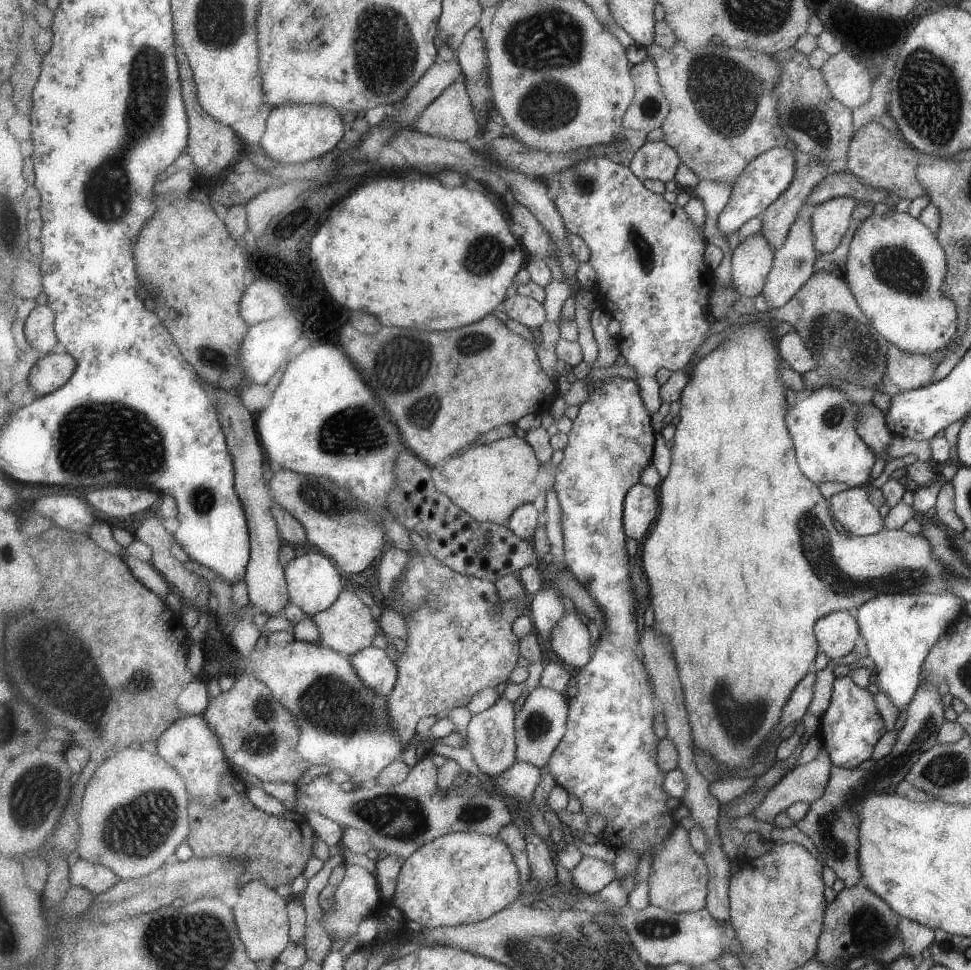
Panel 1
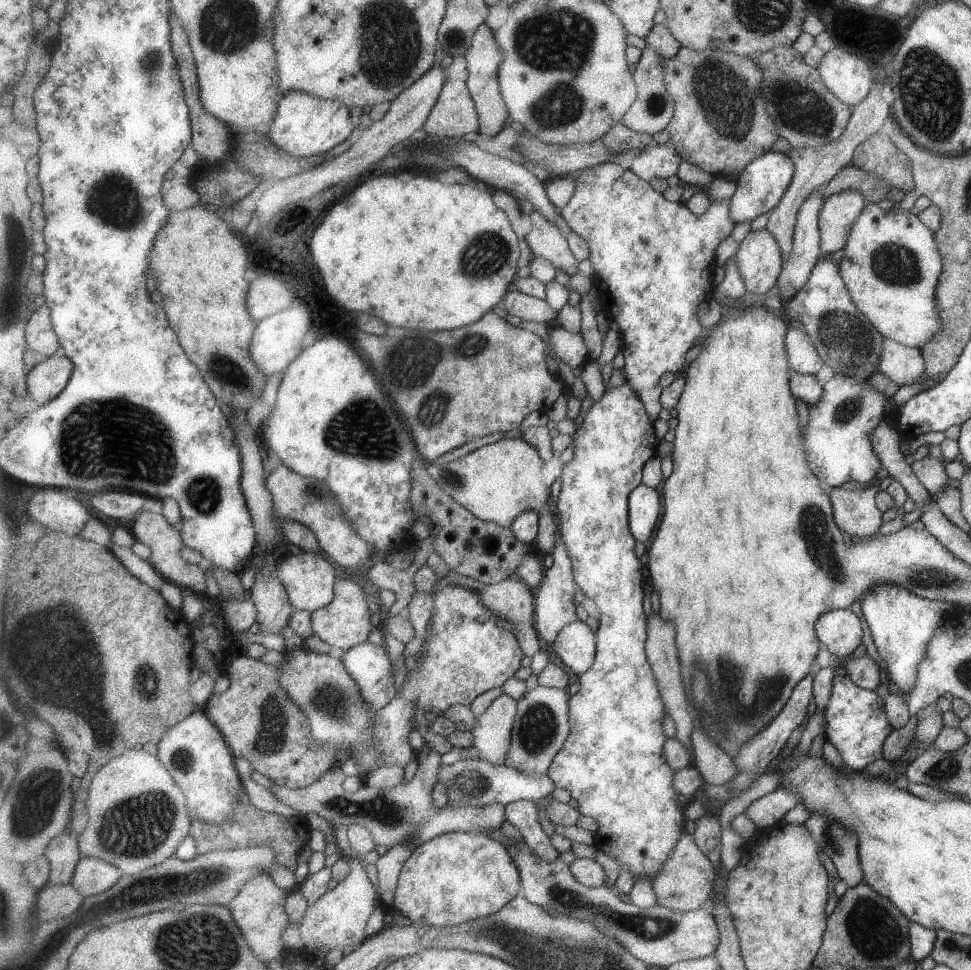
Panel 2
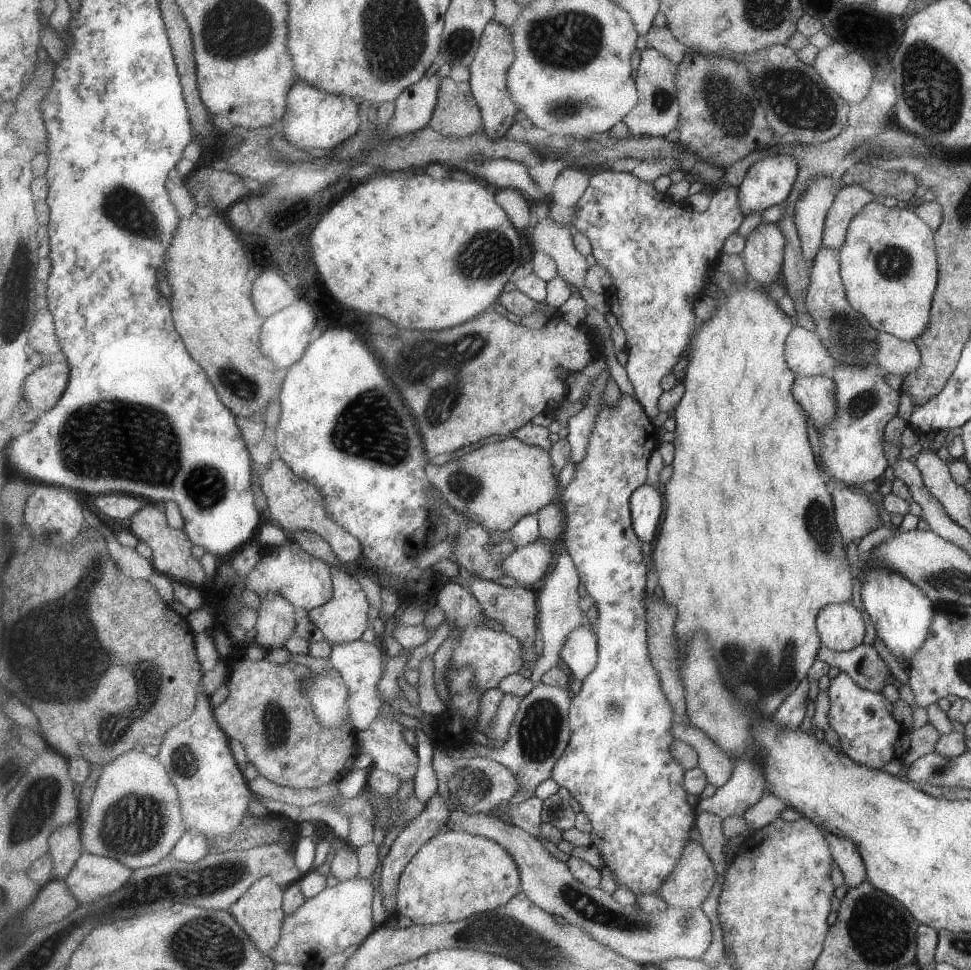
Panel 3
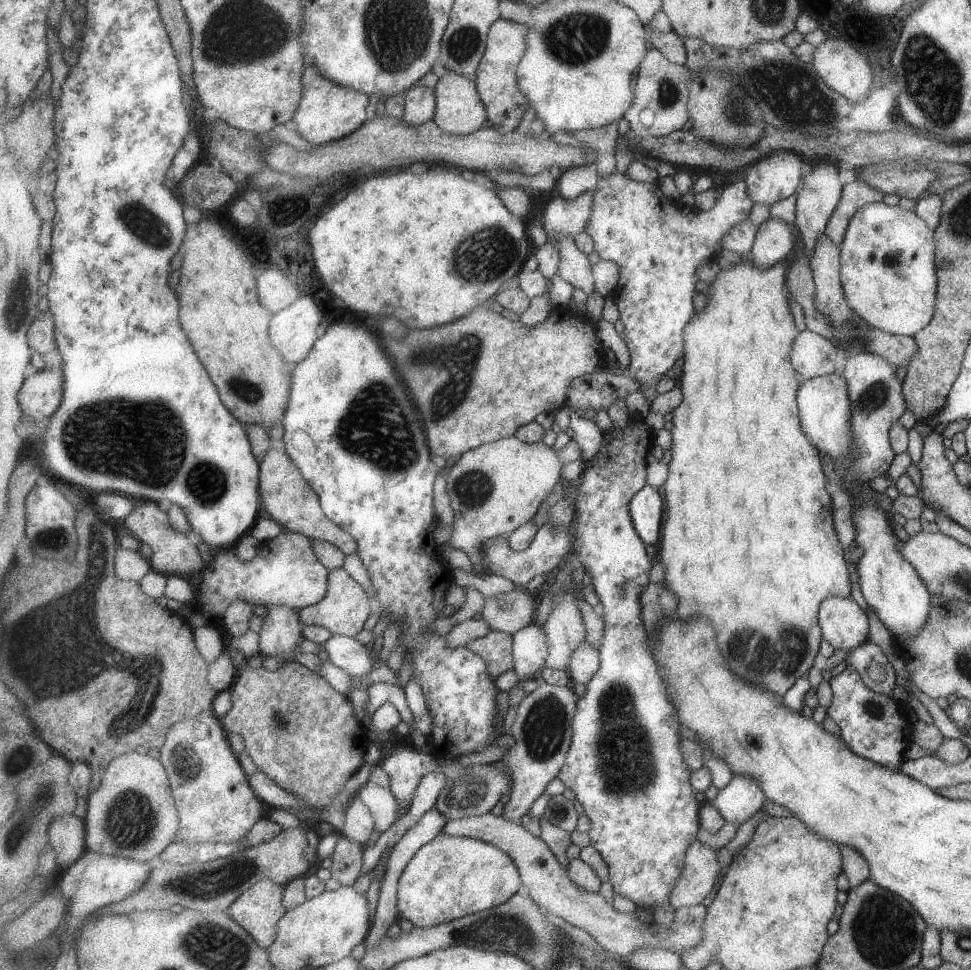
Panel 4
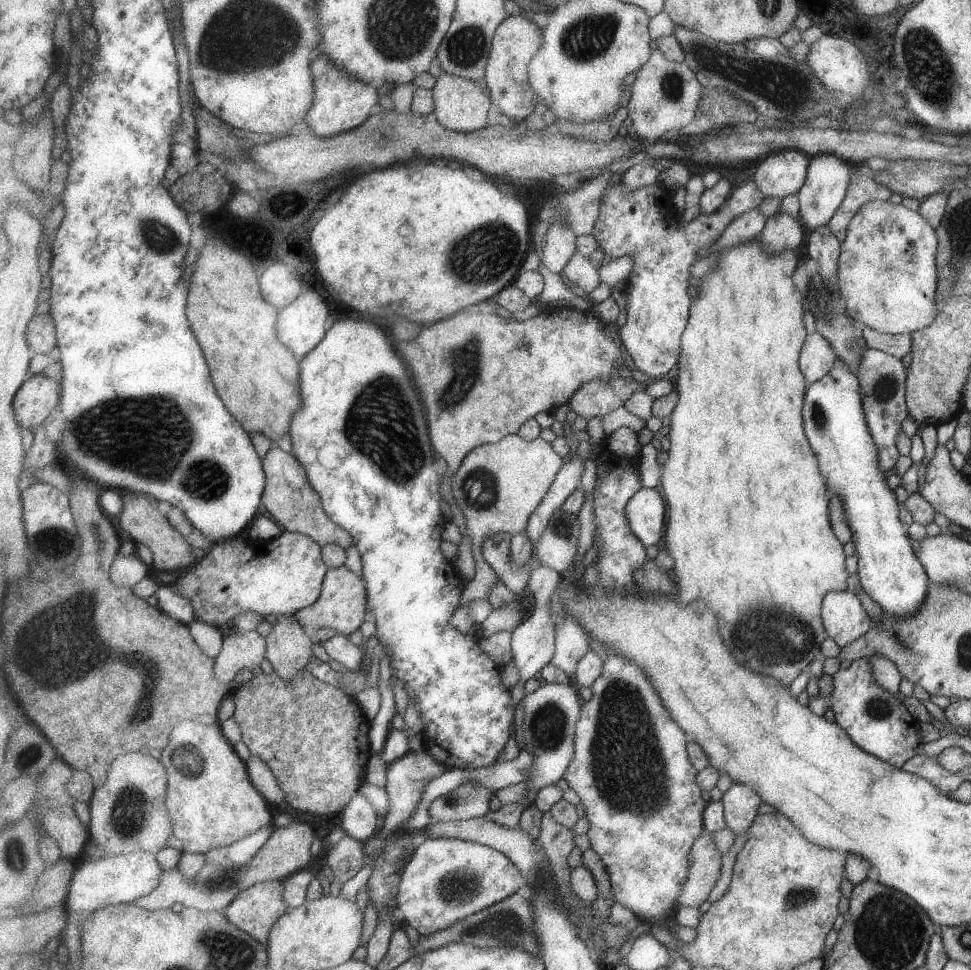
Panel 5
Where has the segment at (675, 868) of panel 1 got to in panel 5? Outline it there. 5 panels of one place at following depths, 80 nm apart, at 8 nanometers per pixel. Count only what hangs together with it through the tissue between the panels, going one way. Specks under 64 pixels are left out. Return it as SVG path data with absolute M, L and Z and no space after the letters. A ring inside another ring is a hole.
M706 829L689 852L689 878L679 894L679 906L699 908L708 901L721 879L723 853L717 848L712 833Z

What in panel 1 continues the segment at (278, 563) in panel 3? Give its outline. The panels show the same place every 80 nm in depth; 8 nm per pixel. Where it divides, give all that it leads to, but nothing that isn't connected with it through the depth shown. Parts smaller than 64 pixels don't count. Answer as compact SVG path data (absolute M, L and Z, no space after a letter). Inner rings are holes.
M310 548L302 556L293 558L286 566L290 602L299 605L312 618L333 606L345 588L341 580L341 570L333 563L334 561L329 560L329 557L321 550Z

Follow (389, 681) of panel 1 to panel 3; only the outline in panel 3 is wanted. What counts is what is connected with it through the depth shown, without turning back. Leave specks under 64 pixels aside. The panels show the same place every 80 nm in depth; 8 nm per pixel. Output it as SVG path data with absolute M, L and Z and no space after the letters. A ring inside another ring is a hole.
M363 639L331 646L332 652L329 655L331 666L335 667L342 674L350 690L348 705L350 706L352 724L358 731L364 731L373 724L373 721L380 715L382 706L385 704L380 697L378 689L387 660L384 648L381 644L368 643Z

